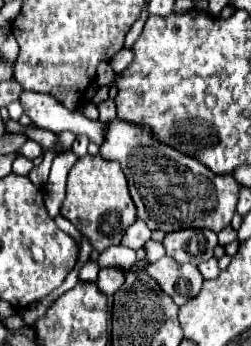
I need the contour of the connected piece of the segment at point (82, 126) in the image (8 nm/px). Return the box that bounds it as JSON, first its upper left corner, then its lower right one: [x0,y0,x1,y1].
[20,90,106,144]

